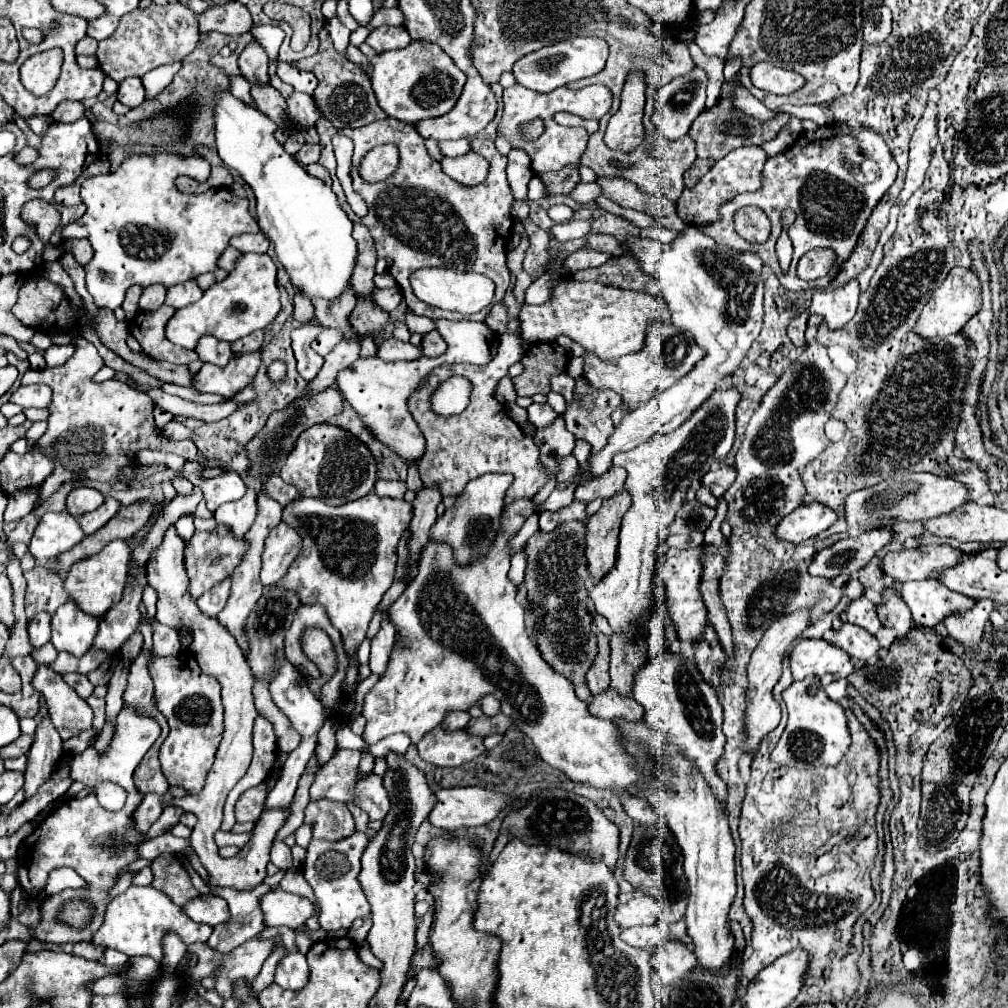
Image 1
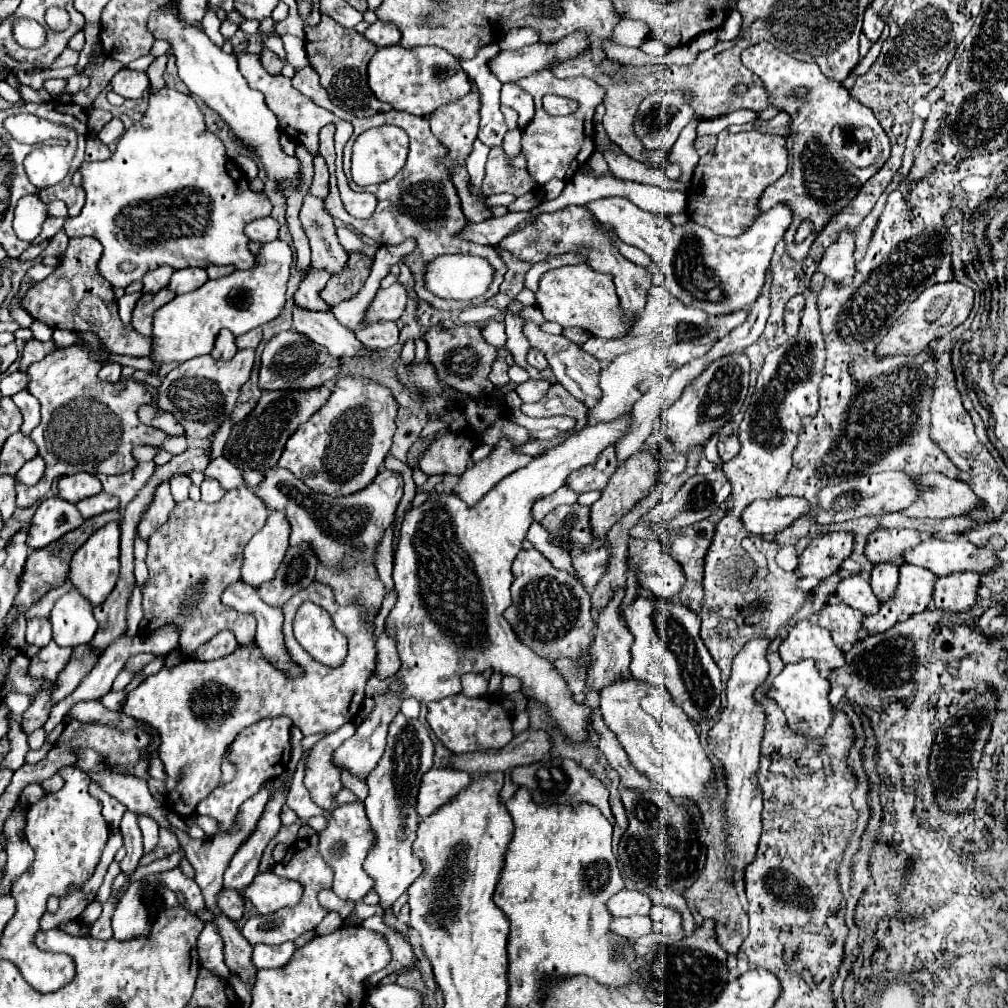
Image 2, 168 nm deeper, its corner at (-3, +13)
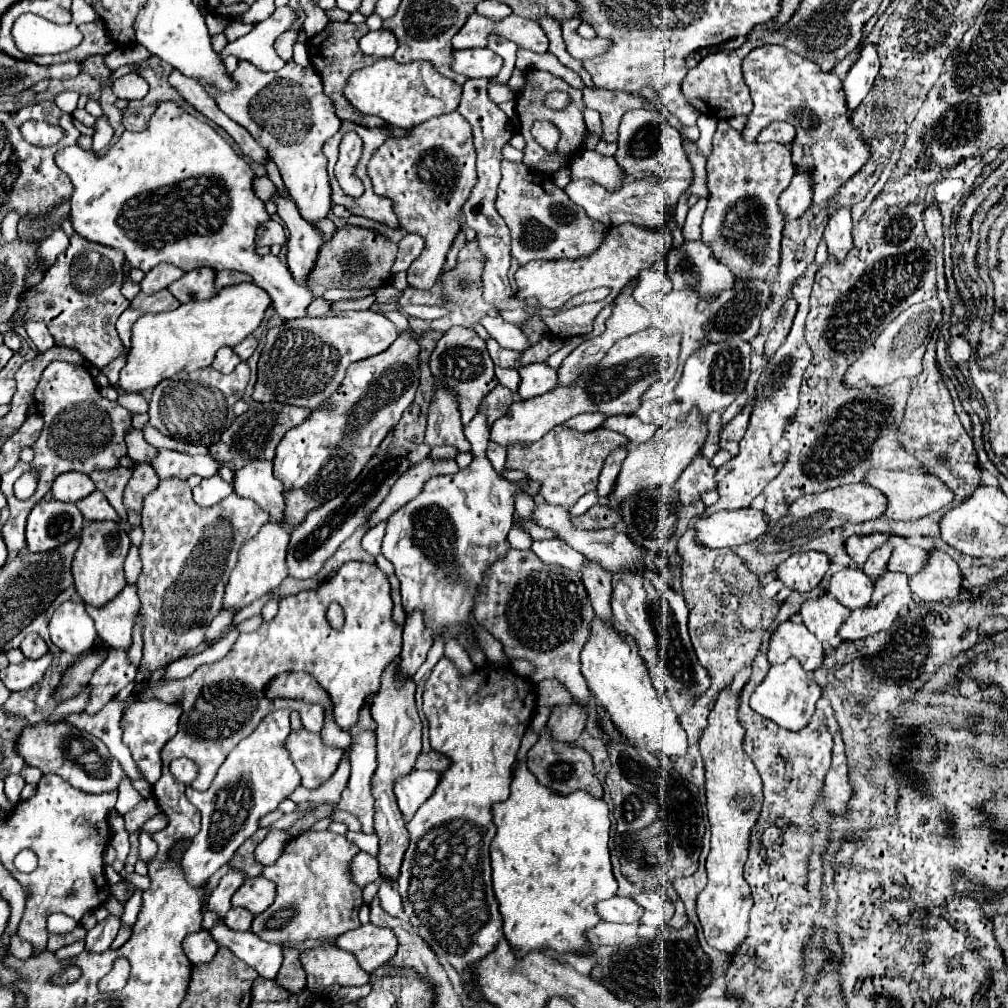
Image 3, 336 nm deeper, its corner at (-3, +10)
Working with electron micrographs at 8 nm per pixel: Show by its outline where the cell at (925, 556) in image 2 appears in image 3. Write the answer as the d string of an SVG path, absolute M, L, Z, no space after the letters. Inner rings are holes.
M891 537L891 541L895 549L889 559L889 571L901 571L901 573L915 575L929 563L929 557L931 557L929 549L913 547L903 537Z

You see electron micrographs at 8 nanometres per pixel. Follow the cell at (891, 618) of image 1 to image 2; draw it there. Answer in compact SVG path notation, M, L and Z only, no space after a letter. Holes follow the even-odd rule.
M891 562L875 564L871 570L871 588L873 588L873 594L881 602L885 602L893 596L897 580L899 580L899 568L893 566Z

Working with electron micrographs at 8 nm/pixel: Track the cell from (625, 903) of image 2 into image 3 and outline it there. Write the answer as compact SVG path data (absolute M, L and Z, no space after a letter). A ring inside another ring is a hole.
M611 897L597 903L597 915L609 923L637 923L643 915L643 907L629 897Z

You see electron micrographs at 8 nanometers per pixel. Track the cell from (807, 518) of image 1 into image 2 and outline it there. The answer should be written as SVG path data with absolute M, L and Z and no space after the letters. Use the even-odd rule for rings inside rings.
M771 498L771 500L755 500L751 502L743 514L741 522L749 534L757 536L773 536L775 532L787 528L793 520L801 518L809 512L809 502L803 498Z

